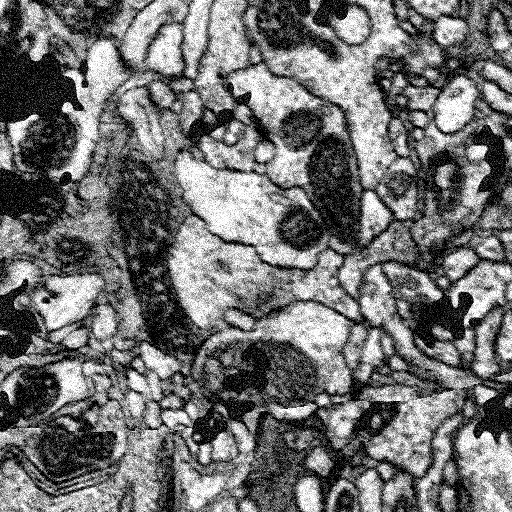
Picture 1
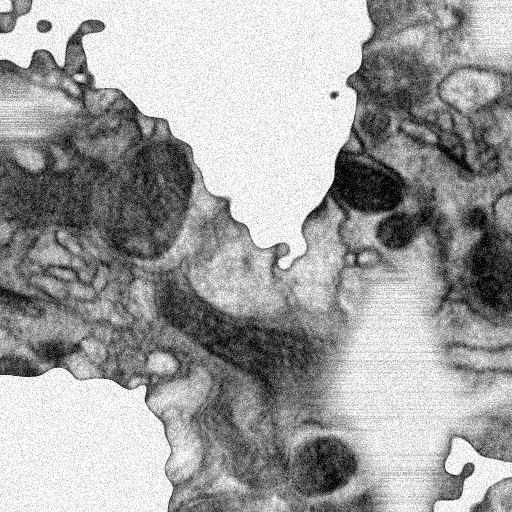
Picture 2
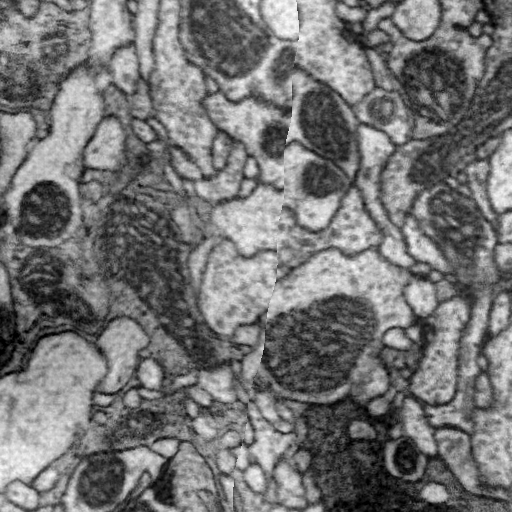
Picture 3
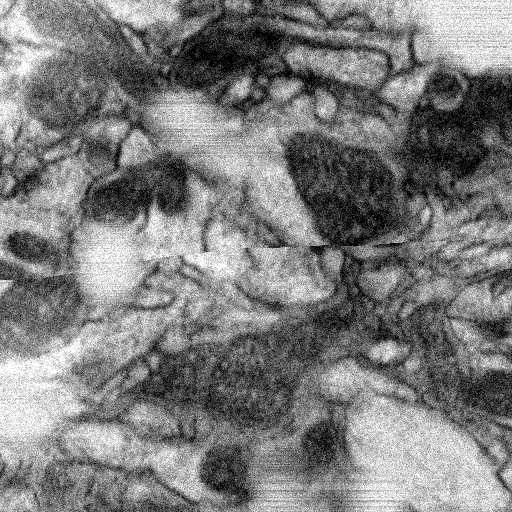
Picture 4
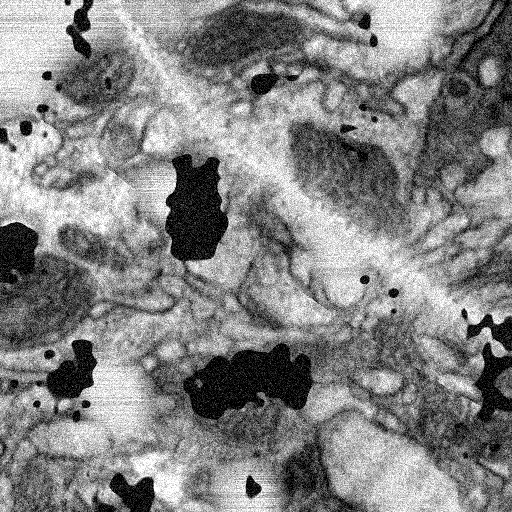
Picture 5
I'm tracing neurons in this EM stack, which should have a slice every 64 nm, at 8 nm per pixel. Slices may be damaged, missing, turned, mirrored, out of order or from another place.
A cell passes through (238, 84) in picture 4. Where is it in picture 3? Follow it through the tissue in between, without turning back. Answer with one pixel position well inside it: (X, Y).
(419, 248)

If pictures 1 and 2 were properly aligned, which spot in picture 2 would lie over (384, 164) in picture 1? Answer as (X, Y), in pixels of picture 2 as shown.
(390, 139)

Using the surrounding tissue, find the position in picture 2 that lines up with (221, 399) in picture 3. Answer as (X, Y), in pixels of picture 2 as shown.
(135, 293)

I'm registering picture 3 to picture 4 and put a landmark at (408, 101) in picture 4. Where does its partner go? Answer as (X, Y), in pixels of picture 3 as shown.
(398, 419)

